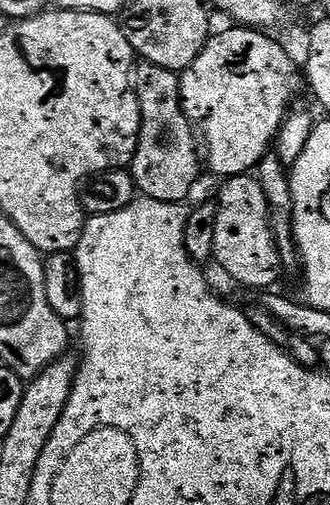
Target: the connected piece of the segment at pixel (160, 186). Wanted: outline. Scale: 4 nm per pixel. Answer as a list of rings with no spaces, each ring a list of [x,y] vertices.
[[[142,62],[134,72],[134,89],[141,116],[140,138],[135,153],[131,155],[128,171],[143,197],[164,203],[183,203],[200,174],[200,166],[202,170],[202,154],[198,152],[200,142],[194,132],[194,135],[190,132],[172,135],[170,147],[162,139],[171,124],[187,123],[188,120],[180,101],[179,77],[158,65]]]

